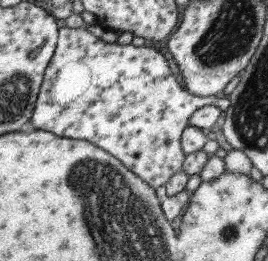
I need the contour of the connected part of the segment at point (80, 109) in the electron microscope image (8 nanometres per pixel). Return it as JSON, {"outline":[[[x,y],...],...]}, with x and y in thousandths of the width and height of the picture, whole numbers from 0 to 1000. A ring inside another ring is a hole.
{"outline":[[[310,103],[216,111],[213,172],[157,303],[116,471],[134,498],[183,502],[257,533],[317,536],[384,567],[507,663],[549,709],[586,724],[679,648],[687,609],[672,533],[705,452],[761,402],[795,398],[825,425],[858,406],[847,375],[802,364],[750,372],[683,337],[631,261],[631,241],[582,184],[496,169],[403,165]]]}

